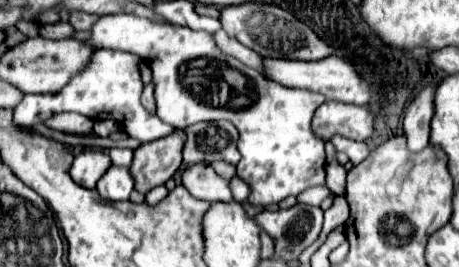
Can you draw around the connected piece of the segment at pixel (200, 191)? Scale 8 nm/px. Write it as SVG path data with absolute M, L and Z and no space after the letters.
M208 164L190 166L184 172L182 182L188 188L188 192L200 200L208 200L208 202L232 202L234 200L230 182L218 176L214 168Z

